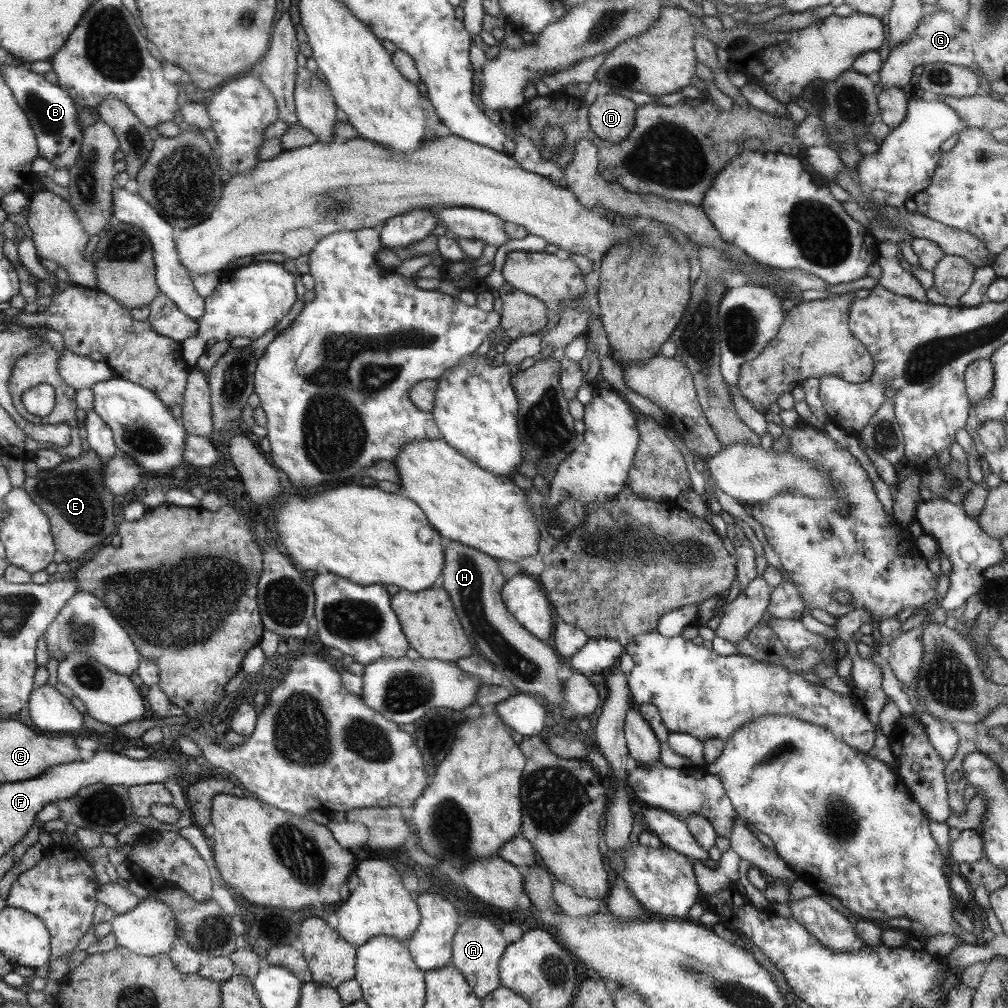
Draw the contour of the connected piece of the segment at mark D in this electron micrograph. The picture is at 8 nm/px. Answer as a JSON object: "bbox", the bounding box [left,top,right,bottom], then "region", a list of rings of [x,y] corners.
{"bbox":[587,90,636,143],"region":[[[602,90],[588,107],[587,124],[599,138],[618,143],[632,132],[636,110],[630,99]]]}

